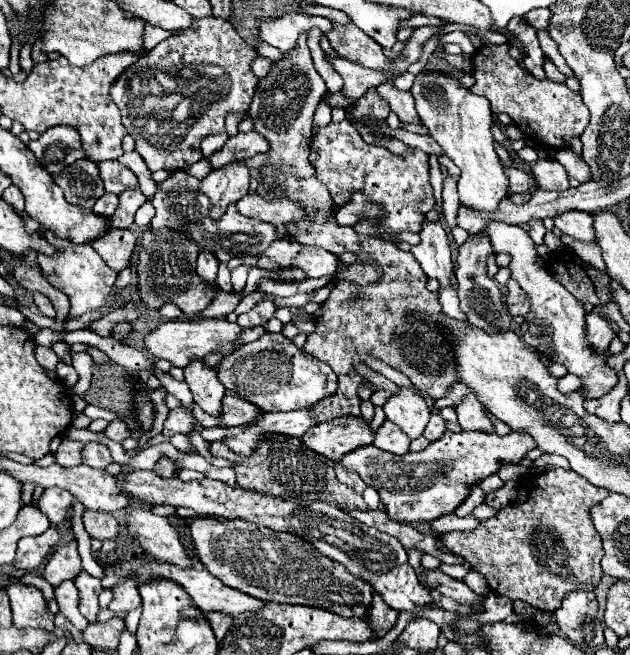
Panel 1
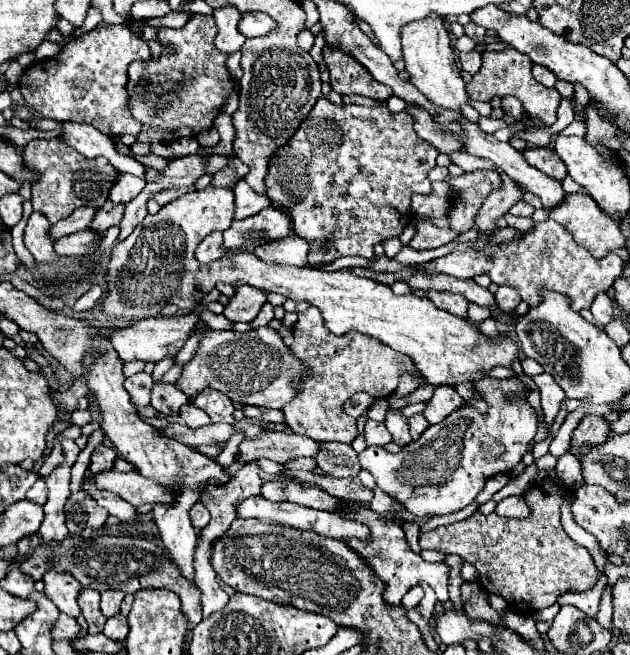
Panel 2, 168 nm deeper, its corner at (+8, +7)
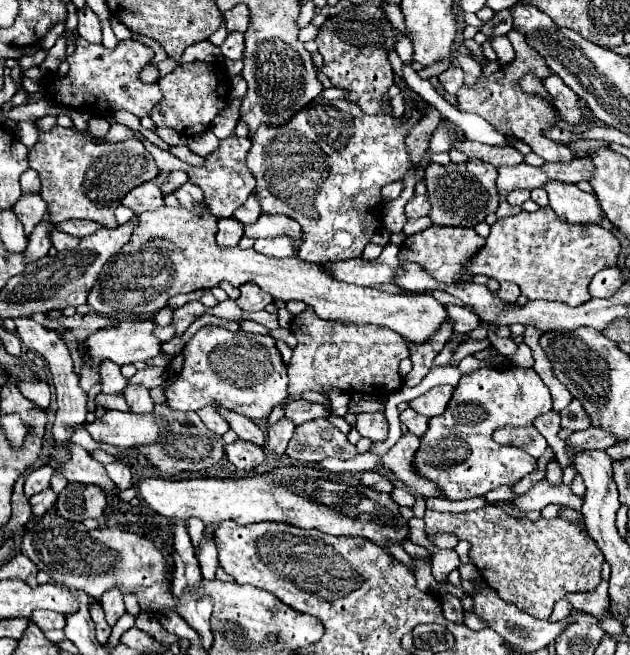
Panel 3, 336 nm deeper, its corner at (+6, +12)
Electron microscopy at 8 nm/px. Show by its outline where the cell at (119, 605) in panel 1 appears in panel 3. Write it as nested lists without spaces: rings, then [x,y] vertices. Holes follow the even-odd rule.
[[[116,588],[112,592],[104,592],[104,596],[100,598],[100,602],[102,602],[104,614],[106,614],[106,622],[110,626],[114,626],[116,620],[126,612],[124,610],[124,602],[122,602],[122,594],[116,592]]]

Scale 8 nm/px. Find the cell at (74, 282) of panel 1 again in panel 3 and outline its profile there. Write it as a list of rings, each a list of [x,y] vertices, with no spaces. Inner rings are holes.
[[[28,194],[28,196],[20,196],[20,200],[12,208],[24,226],[24,234],[30,236],[32,228],[40,224],[44,218],[46,202],[40,198],[40,194]]]

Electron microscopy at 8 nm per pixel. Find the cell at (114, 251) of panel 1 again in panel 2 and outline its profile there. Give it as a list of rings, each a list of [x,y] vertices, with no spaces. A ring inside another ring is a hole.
[[[84,229],[84,231],[58,239],[58,243],[54,243],[54,251],[60,257],[84,257],[84,255],[94,253],[96,237],[100,237],[100,235],[90,233],[90,229]]]

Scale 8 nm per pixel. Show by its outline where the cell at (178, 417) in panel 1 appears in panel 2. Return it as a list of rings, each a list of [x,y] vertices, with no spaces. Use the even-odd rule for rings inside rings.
[[[186,403],[186,409],[182,409],[182,417],[176,417],[176,421],[182,423],[182,425],[188,425],[192,429],[198,429],[198,427],[204,427],[204,425],[212,423],[210,417],[202,409],[194,407],[192,403]]]

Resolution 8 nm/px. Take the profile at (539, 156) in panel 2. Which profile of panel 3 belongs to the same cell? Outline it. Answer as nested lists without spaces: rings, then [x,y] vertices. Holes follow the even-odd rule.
[[[510,30],[506,34],[516,50],[516,58],[506,64],[504,70],[500,72],[494,72],[490,78],[480,78],[478,84],[474,88],[466,88],[462,86],[456,94],[456,100],[458,100],[458,108],[462,112],[476,112],[480,114],[482,118],[486,118],[488,122],[496,124],[496,128],[502,132],[505,136],[512,136],[518,140],[524,141],[532,148],[534,154],[542,156],[546,162],[562,162],[562,164],[568,164],[574,160],[574,152],[568,150],[566,146],[558,144],[558,142],[552,142],[548,140],[544,135],[545,129],[550,129],[558,120],[558,114],[554,106],[550,106],[548,102],[544,102],[542,98],[536,98],[536,96],[530,96],[526,92],[520,90],[518,86],[518,80],[532,72],[534,76],[538,76],[540,80],[546,78],[550,74],[550,68],[546,66],[546,62],[542,60],[542,56],[538,56],[524,40],[524,36],[516,30]]]

